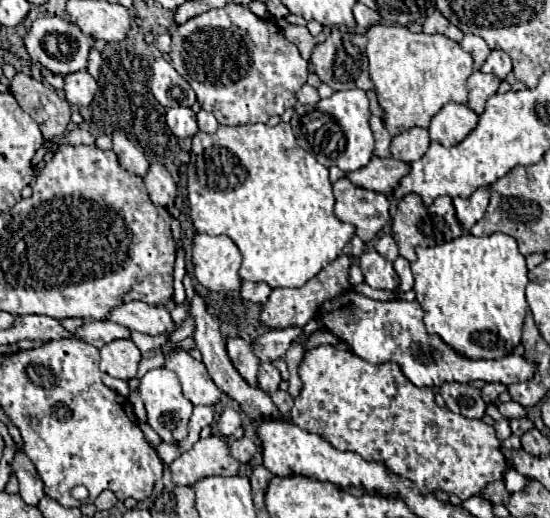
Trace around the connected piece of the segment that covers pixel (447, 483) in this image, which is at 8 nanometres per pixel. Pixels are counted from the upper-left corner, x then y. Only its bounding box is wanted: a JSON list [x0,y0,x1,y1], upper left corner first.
[292,345,506,501]

